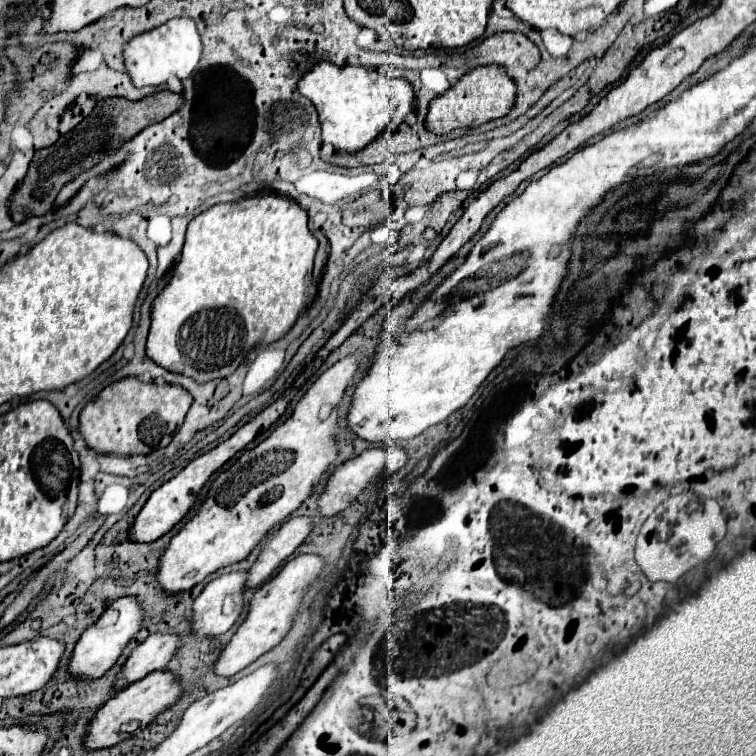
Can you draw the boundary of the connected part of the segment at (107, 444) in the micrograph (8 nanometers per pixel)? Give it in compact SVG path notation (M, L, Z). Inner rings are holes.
M125 377L107 385L93 401L83 407L79 415L79 433L97 453L147 455L171 443L175 431L183 425L191 403L193 397L181 385L157 385L143 383L137 377Z

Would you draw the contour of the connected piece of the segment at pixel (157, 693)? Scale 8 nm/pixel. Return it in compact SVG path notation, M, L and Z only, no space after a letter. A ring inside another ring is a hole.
M155 671L155 673L151 673L149 677L145 677L145 679L137 681L137 683L133 683L133 685L129 685L127 689L117 691L93 715L93 719L87 725L87 735L85 735L83 745L87 749L95 751L95 749L109 749L109 747L121 743L123 739L127 739L127 735L117 735L117 731L119 731L121 725L125 725L129 721L137 721L139 723L137 731L145 729L153 721L153 717L157 717L161 711L165 711L165 707L171 707L179 699L179 695L181 695L181 683L173 677L171 671Z

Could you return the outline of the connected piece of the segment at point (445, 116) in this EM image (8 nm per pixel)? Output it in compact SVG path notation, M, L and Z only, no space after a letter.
M483 65L465 73L453 87L449 87L449 91L445 91L443 95L435 97L429 103L425 127L437 135L445 135L459 127L479 127L485 121L507 115L513 107L513 99L515 99L513 79L507 77L505 71L501 71L501 67Z

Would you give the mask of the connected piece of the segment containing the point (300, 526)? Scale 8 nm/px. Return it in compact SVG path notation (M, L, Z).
M297 517L283 523L279 531L265 543L257 561L249 567L245 589L257 587L259 583L267 581L273 575L273 571L305 541L309 531L311 531L309 517Z

